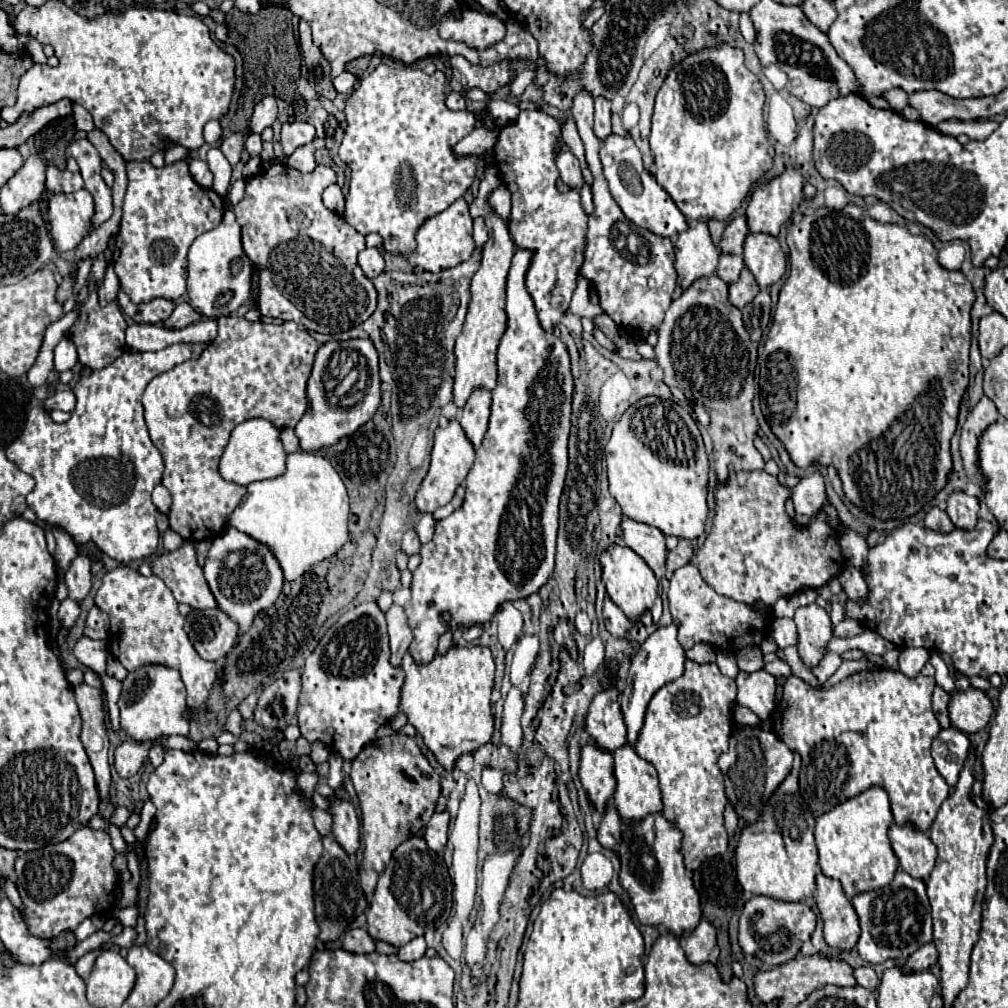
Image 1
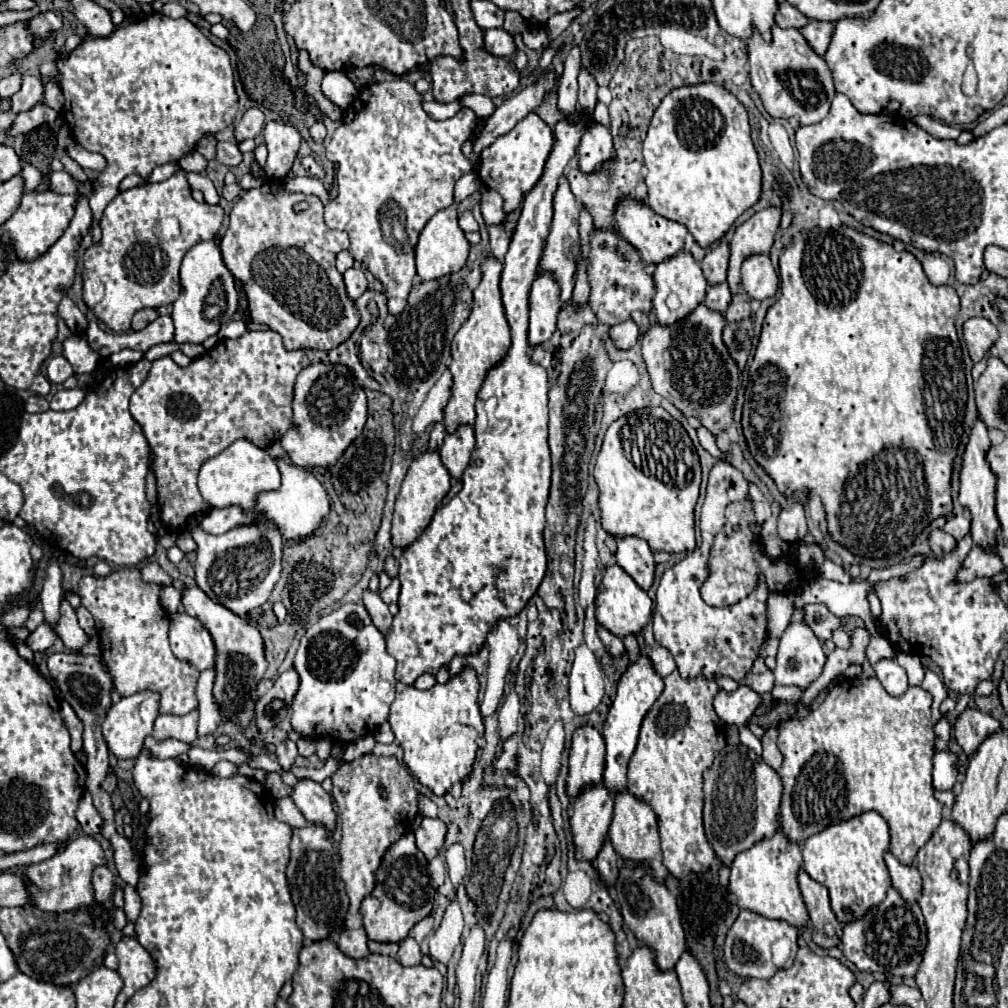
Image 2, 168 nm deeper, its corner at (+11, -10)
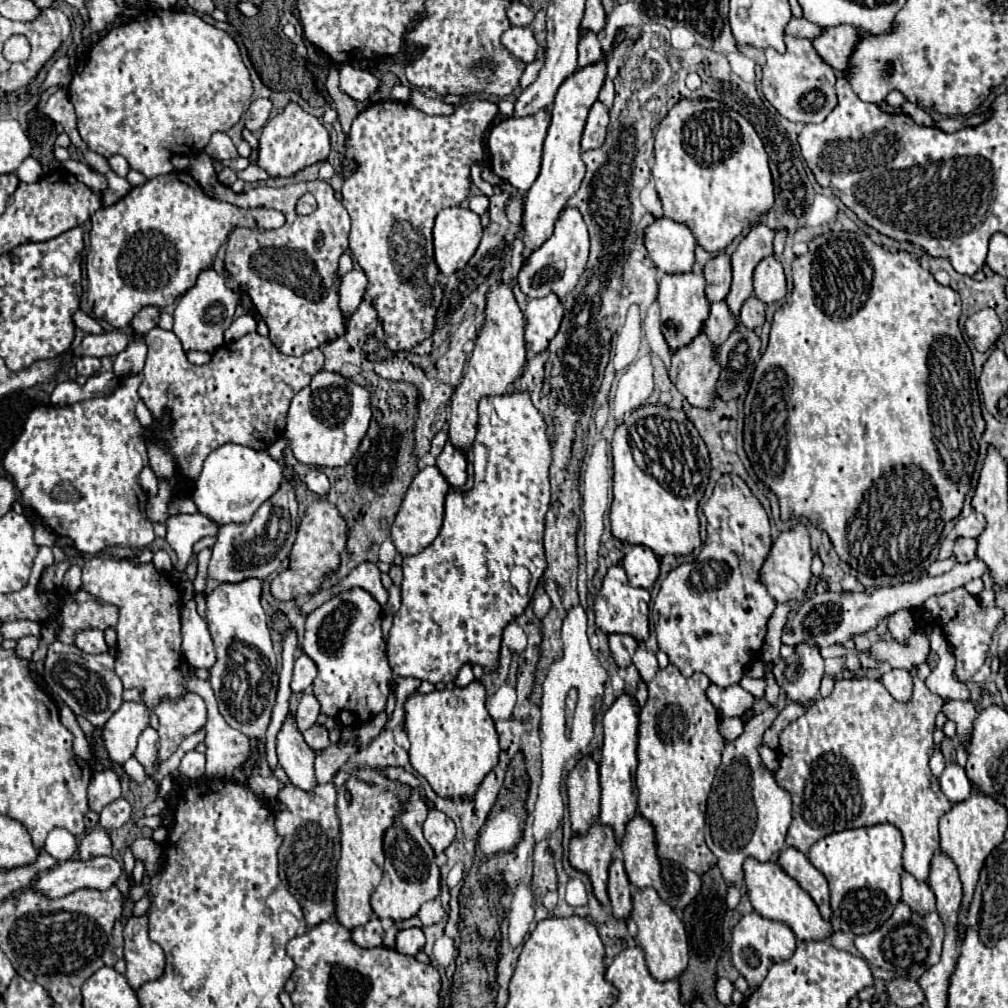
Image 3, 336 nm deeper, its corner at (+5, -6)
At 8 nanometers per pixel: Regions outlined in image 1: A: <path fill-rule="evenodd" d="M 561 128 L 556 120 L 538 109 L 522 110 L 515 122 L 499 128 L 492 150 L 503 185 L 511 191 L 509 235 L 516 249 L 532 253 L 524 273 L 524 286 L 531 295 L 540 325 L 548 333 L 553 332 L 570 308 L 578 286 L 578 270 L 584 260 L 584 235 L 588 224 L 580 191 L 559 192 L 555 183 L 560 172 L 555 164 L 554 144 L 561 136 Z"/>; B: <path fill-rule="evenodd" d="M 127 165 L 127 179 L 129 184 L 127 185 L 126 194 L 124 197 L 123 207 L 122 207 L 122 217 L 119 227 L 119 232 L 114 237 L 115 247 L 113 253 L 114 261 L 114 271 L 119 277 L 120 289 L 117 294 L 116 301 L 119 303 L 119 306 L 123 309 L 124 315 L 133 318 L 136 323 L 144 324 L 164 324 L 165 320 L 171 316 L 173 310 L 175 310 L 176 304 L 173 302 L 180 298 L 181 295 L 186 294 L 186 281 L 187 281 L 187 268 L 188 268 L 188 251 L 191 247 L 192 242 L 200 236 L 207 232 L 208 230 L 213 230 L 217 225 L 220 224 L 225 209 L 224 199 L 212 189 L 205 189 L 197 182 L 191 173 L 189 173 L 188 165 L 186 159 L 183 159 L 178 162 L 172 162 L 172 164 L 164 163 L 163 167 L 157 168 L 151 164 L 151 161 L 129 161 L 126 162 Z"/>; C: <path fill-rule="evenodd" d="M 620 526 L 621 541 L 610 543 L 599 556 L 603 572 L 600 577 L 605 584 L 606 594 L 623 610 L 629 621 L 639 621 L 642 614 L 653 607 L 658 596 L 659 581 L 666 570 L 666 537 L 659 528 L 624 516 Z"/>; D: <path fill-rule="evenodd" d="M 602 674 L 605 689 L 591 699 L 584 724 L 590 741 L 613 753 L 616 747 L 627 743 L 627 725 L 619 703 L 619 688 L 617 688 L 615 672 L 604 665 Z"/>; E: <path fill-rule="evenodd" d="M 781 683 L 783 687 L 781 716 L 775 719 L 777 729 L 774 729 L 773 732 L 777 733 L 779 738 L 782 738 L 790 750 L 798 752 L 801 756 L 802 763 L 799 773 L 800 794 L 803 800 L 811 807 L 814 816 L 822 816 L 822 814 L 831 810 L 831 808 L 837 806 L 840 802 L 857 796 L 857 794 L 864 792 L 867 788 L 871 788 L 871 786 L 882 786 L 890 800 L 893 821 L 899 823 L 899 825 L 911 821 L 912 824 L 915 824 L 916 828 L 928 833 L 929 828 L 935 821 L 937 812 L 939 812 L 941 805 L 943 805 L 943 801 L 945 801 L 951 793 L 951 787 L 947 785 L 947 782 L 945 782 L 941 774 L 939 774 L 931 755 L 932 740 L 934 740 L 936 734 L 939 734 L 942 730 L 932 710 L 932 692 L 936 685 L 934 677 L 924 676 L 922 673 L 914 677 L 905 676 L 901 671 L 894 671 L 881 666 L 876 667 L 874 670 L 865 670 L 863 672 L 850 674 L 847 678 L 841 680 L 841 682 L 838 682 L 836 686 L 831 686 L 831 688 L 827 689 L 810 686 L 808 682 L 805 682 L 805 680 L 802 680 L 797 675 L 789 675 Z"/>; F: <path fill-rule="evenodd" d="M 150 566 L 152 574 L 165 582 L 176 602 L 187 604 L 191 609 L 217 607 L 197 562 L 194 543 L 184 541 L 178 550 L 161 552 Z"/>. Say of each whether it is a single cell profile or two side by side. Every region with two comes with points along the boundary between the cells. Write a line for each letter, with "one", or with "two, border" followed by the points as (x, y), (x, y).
A: one
B: two, border (120, 289), (134, 303), (143, 303), (154, 297), (164, 297), (172, 301)
C: two, border (620, 541), (628, 545), (644, 561), (658, 581)
D: one
E: one
F: one

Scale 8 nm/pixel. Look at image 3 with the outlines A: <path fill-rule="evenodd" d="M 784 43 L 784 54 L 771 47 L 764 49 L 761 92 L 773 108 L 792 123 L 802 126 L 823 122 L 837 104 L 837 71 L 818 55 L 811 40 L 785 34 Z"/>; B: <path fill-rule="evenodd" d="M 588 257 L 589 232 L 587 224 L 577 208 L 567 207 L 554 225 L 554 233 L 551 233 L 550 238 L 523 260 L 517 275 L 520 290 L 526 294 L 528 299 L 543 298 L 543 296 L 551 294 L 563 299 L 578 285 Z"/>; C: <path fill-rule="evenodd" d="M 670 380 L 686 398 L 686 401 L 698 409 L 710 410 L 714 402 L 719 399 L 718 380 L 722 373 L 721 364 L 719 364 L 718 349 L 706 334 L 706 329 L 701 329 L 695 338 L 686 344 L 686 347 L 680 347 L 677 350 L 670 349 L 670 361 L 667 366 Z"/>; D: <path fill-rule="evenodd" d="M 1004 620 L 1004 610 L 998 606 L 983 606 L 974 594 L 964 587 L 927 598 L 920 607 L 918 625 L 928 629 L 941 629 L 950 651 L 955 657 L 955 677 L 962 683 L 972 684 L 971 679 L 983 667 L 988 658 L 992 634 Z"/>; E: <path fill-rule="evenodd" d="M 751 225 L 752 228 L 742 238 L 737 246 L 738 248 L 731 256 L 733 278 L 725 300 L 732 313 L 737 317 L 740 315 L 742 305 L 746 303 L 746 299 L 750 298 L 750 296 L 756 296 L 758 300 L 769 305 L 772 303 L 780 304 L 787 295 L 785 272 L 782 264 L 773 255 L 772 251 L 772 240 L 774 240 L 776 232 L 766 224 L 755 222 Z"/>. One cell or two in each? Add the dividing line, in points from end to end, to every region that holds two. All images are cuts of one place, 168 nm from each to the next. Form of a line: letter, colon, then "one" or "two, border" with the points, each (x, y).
A: one
B: one
C: one
D: one
E: two, border (772, 255), (766, 255), (752, 272), (753, 295)

